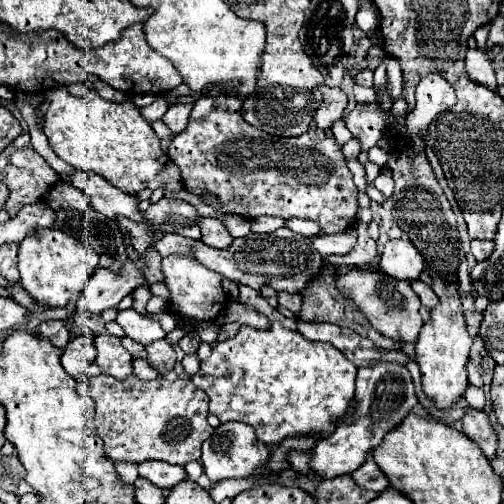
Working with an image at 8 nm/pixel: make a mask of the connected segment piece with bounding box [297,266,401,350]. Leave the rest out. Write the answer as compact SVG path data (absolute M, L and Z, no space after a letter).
M323 266L323 272L315 280L311 280L311 284L307 284L307 288L303 288L303 292L301 292L303 304L301 304L301 312L297 314L297 320L303 320L303 322L329 322L329 324L339 324L343 328L351 328L353 332L359 332L361 336L367 336L379 348L387 348L387 350L401 348L399 342L389 340L389 338L381 336L379 332L375 332L375 328L371 328L371 324L363 316L363 312L359 312L359 308L355 308L355 302L353 300L347 300L339 292L339 288L335 286L335 276L337 276L337 270L335 268Z

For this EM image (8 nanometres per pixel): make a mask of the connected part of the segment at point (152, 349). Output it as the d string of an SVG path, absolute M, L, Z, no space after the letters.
M155 340L155 344L147 346L145 350L147 350L149 366L153 366L159 376L165 376L167 372L171 372L175 368L177 356L167 340Z

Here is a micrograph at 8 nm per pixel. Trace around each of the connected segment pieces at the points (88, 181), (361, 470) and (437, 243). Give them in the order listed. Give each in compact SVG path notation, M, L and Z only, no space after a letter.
M75 170L71 176L59 176L59 178L61 178L61 182L67 182L67 184L83 190L91 198L95 210L105 214L107 218L127 216L135 222L143 220L141 212L135 208L139 200L131 194L117 190L103 176L99 176L95 172L87 172L87 170Z
M367 456L367 460L351 474L355 484L359 488L365 488L365 490L375 490L375 492L383 492L387 490L389 482L387 482L387 476L377 468L373 456Z
M401 156L401 160L389 160L387 166L393 172L395 192L393 200L393 220L397 226L407 232L409 240L415 242L415 248L423 252L427 272L431 276L431 288L439 298L439 304L431 310L431 320L423 324L419 340L415 344L415 360L421 368L423 392L435 400L437 408L453 408L467 388L467 370L469 348L473 338L465 328L465 318L461 310L461 298L457 292L457 268L459 268L459 230L457 218L451 210L451 204L439 186L429 160L411 160Z

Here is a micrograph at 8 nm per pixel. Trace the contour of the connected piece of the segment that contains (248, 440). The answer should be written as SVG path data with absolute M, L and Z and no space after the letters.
M227 422L227 424L221 424L219 428L215 428L211 438L207 438L203 442L201 452L203 452L201 454L203 472L213 482L221 482L221 480L229 480L229 478L247 478L253 474L255 468L259 468L261 464L265 464L269 460L269 448L265 444L261 444L255 438L253 428L243 422Z

